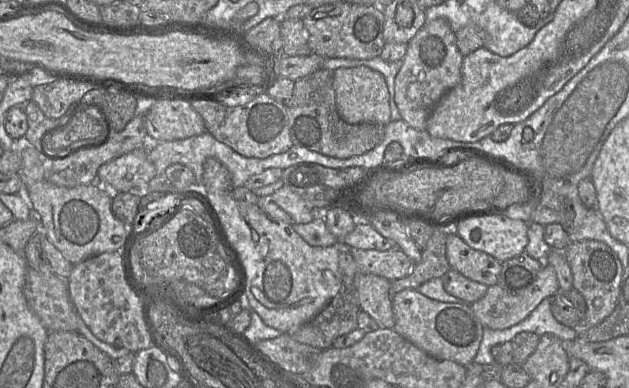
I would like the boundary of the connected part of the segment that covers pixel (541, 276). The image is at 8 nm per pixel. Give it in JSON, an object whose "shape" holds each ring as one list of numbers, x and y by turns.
{"shape":[[544,264,535,280,524,290,523,293,513,295,505,291,498,284,488,287,486,294,471,304,474,315,479,319,483,327,493,330,510,328,524,320,546,297,552,297,560,290,554,268]]}

